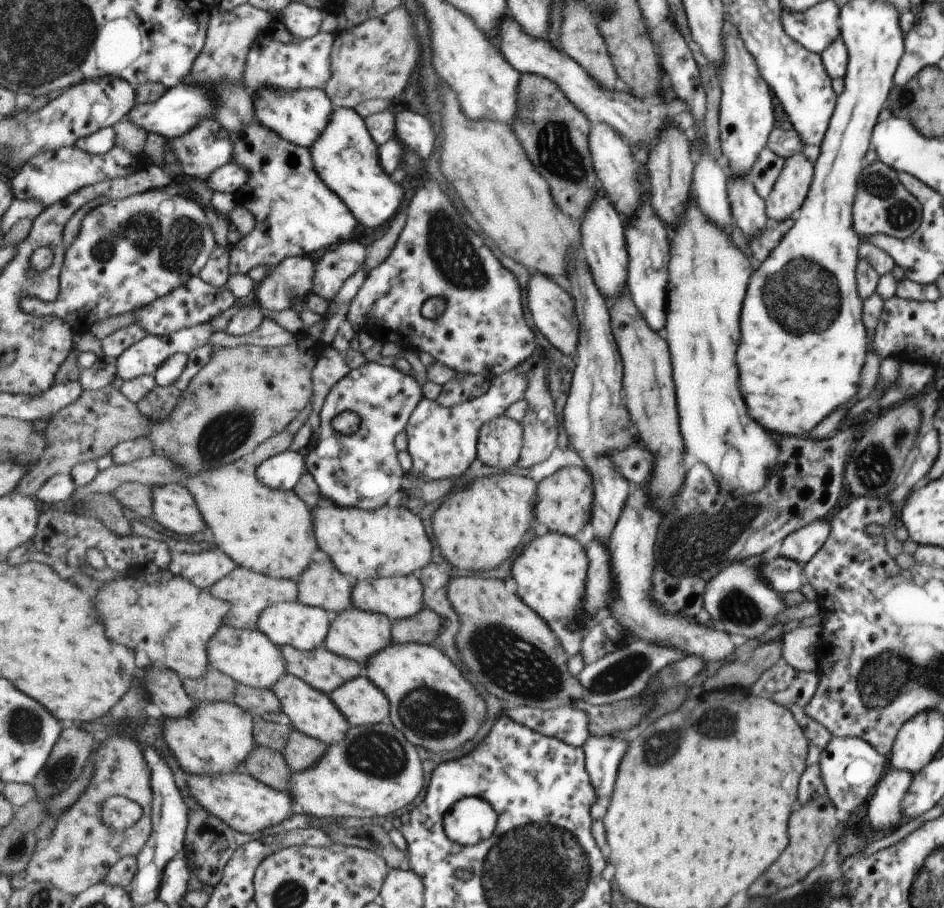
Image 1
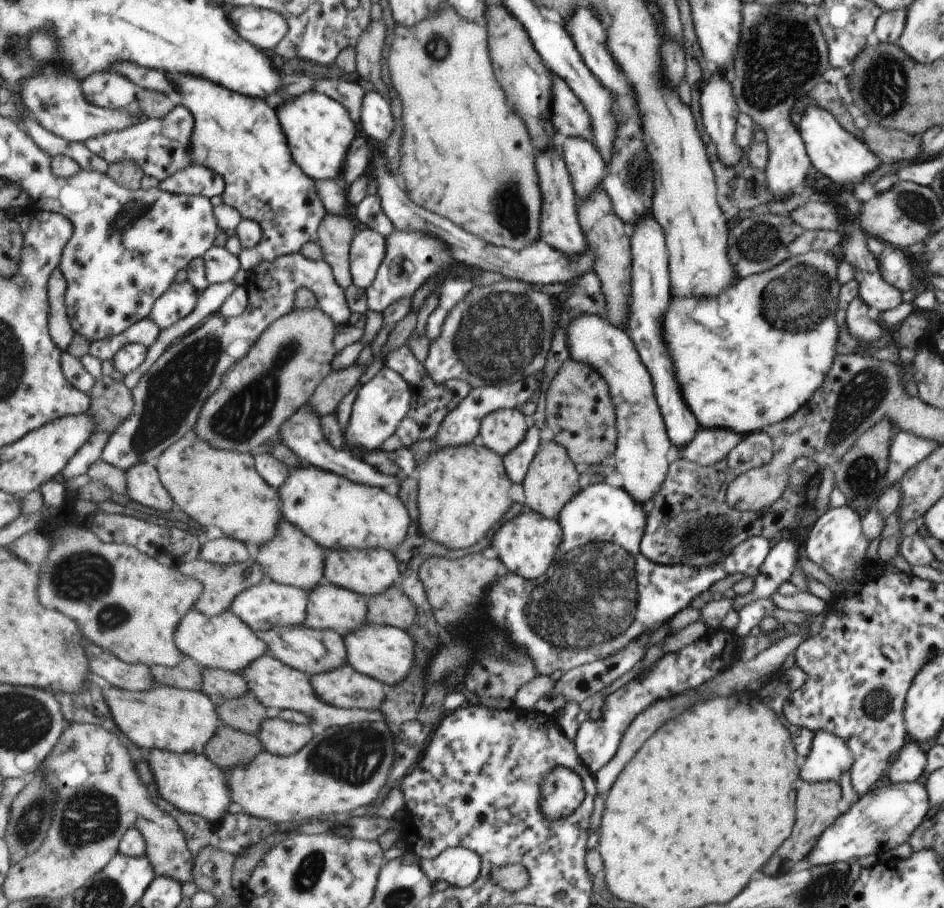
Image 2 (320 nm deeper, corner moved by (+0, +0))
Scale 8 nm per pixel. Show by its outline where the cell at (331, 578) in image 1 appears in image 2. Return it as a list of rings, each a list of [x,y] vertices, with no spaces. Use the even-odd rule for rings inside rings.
[[[283,519],[278,526],[278,533],[259,548],[257,562],[275,582],[302,588],[311,592],[325,581],[327,550],[314,538],[305,534],[298,526]]]

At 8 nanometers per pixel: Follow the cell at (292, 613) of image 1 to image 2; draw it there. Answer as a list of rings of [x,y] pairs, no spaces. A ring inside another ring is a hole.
[[[269,575],[250,589],[238,594],[230,609],[256,632],[306,624],[310,594],[302,588],[275,582]]]

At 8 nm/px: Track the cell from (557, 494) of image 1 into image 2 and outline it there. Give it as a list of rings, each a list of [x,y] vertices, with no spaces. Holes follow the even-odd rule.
[[[557,441],[542,442],[522,486],[525,494],[525,504],[535,512],[550,519],[557,519],[562,506],[570,501],[579,490],[579,476],[571,464],[572,459],[566,454],[566,449]]]

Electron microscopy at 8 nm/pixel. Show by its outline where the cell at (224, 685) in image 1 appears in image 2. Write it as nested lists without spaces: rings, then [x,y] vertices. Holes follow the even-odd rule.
[[[183,654],[182,660],[177,666],[155,665],[150,669],[154,680],[160,685],[194,691],[199,691],[201,688],[203,667],[185,654]]]

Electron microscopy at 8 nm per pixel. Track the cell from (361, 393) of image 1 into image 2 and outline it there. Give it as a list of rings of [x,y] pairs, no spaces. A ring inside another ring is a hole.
[[[384,366],[381,370],[371,379],[365,383],[355,400],[352,410],[351,422],[348,427],[345,427],[345,446],[358,450],[359,447],[366,449],[381,449],[383,441],[386,441],[390,436],[396,434],[399,425],[406,420],[407,415],[410,413],[411,405],[413,404],[415,396],[411,384],[392,368]]]

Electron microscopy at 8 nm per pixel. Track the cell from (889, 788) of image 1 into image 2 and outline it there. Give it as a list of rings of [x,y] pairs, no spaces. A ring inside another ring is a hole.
[[[915,741],[907,742],[891,763],[888,779],[891,783],[910,783],[919,778],[925,768],[925,748]]]

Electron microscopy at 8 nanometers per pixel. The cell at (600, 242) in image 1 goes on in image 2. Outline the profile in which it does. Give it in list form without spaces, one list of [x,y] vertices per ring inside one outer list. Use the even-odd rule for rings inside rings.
[[[565,136],[559,144],[563,149],[567,170],[574,180],[574,190],[580,200],[584,199],[602,182],[606,174],[603,159],[593,142],[587,139]]]

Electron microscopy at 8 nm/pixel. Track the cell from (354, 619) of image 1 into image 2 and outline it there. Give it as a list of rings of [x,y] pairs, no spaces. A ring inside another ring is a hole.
[[[321,582],[310,594],[306,625],[312,629],[333,629],[343,637],[367,624],[367,595]]]

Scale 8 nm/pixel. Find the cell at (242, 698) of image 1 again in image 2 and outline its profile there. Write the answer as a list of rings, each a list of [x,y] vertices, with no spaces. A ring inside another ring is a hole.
[[[203,667],[200,688],[216,705],[251,692],[248,680],[241,672]]]

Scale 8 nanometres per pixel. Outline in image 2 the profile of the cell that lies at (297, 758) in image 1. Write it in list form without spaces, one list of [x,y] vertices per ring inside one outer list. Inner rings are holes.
[[[279,716],[266,718],[258,732],[264,748],[282,757],[298,753],[314,740],[314,736],[309,725],[292,723]]]

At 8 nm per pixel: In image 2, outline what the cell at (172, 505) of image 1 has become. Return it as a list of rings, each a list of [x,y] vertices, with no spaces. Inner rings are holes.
[[[140,462],[126,472],[128,496],[139,504],[167,512],[173,508],[174,498],[162,483],[157,464]]]

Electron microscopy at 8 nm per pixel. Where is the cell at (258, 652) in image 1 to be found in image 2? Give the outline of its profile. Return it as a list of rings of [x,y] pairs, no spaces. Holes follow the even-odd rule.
[[[191,609],[177,625],[174,642],[183,654],[196,660],[200,666],[236,673],[243,672],[253,661],[269,652],[269,646],[262,637],[231,609],[215,616]]]

